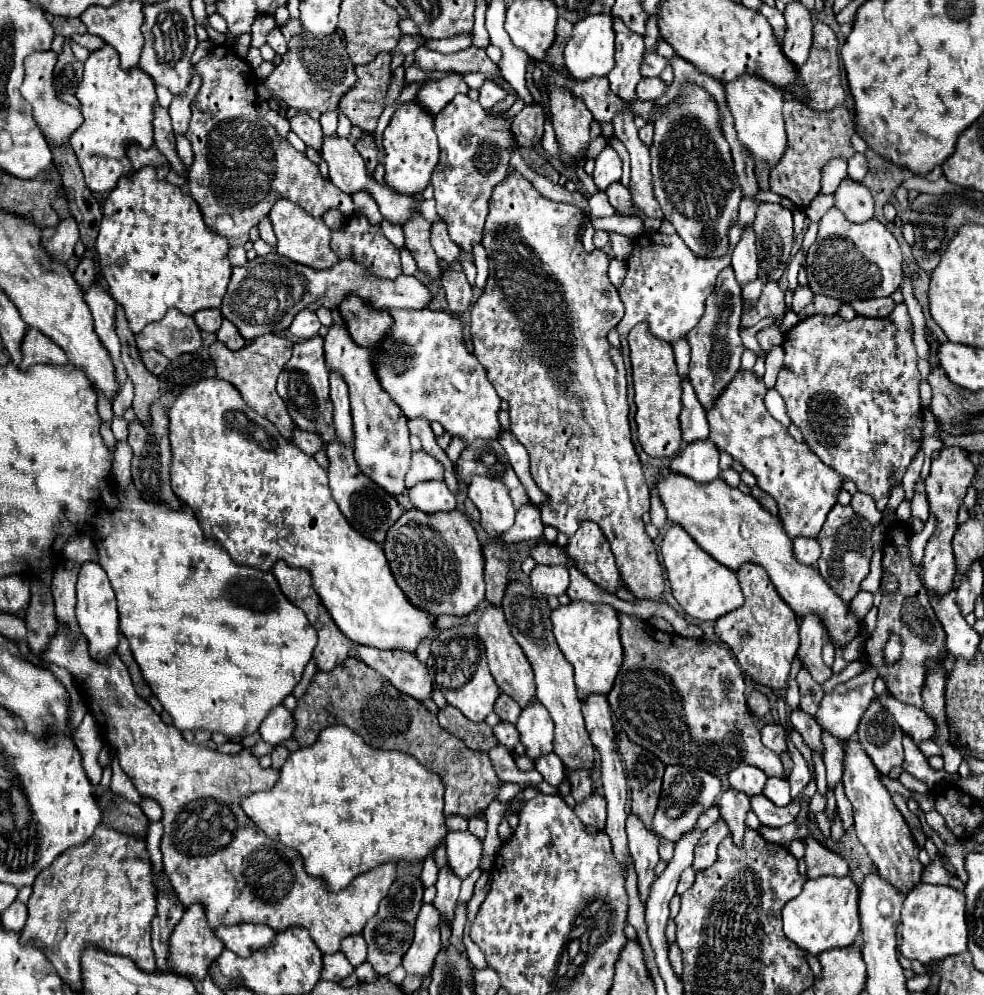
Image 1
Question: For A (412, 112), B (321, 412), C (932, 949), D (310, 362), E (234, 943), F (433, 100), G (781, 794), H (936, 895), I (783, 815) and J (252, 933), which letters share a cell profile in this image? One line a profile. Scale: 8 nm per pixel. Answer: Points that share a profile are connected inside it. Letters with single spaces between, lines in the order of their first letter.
A
B D
C H
E J
F
G
I

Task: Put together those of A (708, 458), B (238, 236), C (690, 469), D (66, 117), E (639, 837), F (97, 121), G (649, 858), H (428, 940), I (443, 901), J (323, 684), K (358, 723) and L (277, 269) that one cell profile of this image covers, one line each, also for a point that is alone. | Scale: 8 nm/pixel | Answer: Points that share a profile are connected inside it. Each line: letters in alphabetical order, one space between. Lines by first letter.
A C
B
D
E G
F
H
I
J K
L

